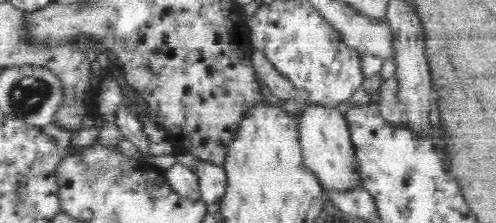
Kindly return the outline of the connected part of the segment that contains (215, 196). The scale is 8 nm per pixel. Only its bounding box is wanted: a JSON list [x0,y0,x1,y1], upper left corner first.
[174,150,227,204]

